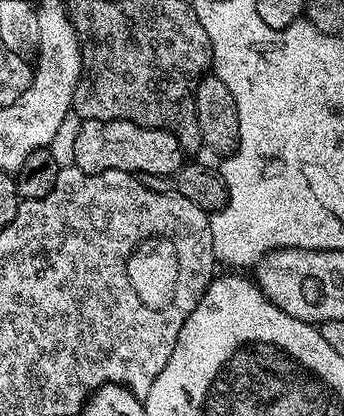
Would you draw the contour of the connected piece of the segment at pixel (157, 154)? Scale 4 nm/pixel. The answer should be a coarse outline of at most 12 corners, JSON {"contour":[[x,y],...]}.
{"contour":[[83,121],[74,168],[169,175],[185,164],[169,131]]}

